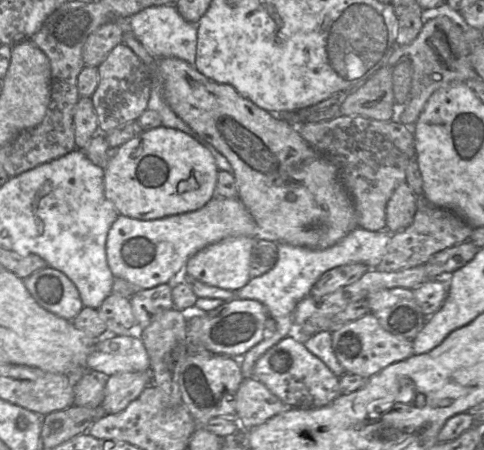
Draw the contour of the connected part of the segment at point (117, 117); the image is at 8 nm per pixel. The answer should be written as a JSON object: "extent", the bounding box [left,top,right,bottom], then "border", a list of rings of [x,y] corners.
{"extent":[91,43,151,133],"border":[[[124,43],[115,46],[98,67],[98,86],[91,96],[98,118],[99,132],[109,133],[128,122],[137,122],[147,110],[151,93],[150,72],[139,57]]]}

